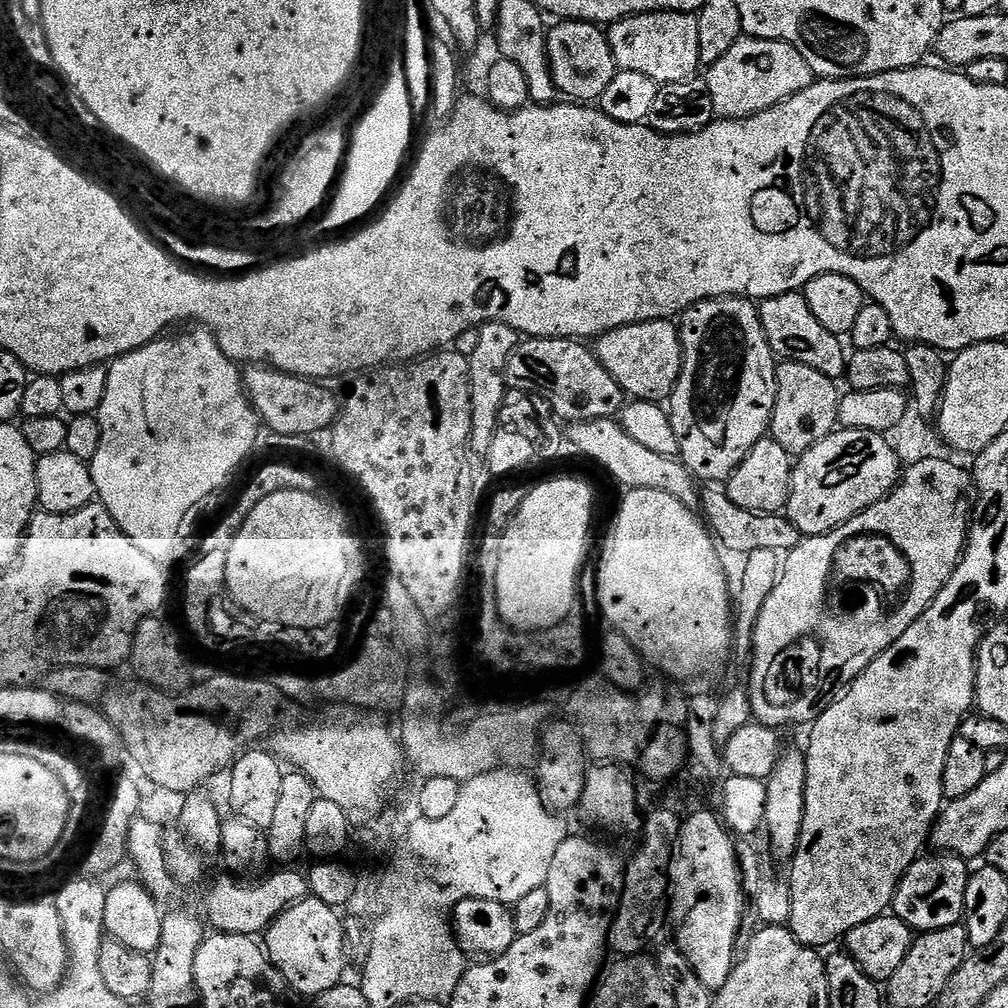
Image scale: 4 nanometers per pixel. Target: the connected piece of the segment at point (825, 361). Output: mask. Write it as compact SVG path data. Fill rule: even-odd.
M787 292L781 296L772 296L768 300L759 301L762 326L766 330L766 338L770 342L773 352L777 357L797 360L806 366L814 366L830 379L839 381L845 375L849 357L844 356L841 337L835 336L814 314L810 306L806 306L806 298L799 292Z

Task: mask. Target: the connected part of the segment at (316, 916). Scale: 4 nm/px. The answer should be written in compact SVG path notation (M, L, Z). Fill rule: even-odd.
M312 895L278 914L262 936L262 947L270 962L300 998L326 994L326 990L335 988L345 979L344 944L346 937L341 913Z

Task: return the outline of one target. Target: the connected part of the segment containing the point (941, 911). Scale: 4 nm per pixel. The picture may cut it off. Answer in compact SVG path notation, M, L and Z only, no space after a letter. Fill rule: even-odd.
M959 854L921 855L901 878L900 885L892 895L891 911L902 922L909 924L917 933L942 930L964 919L966 888L970 877L969 861Z

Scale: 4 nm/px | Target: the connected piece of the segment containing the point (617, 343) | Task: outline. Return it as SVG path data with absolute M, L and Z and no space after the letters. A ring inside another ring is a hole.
M671 319L647 320L601 332L595 341L594 351L606 370L614 374L625 393L637 400L667 401L676 388L684 365L680 330Z

